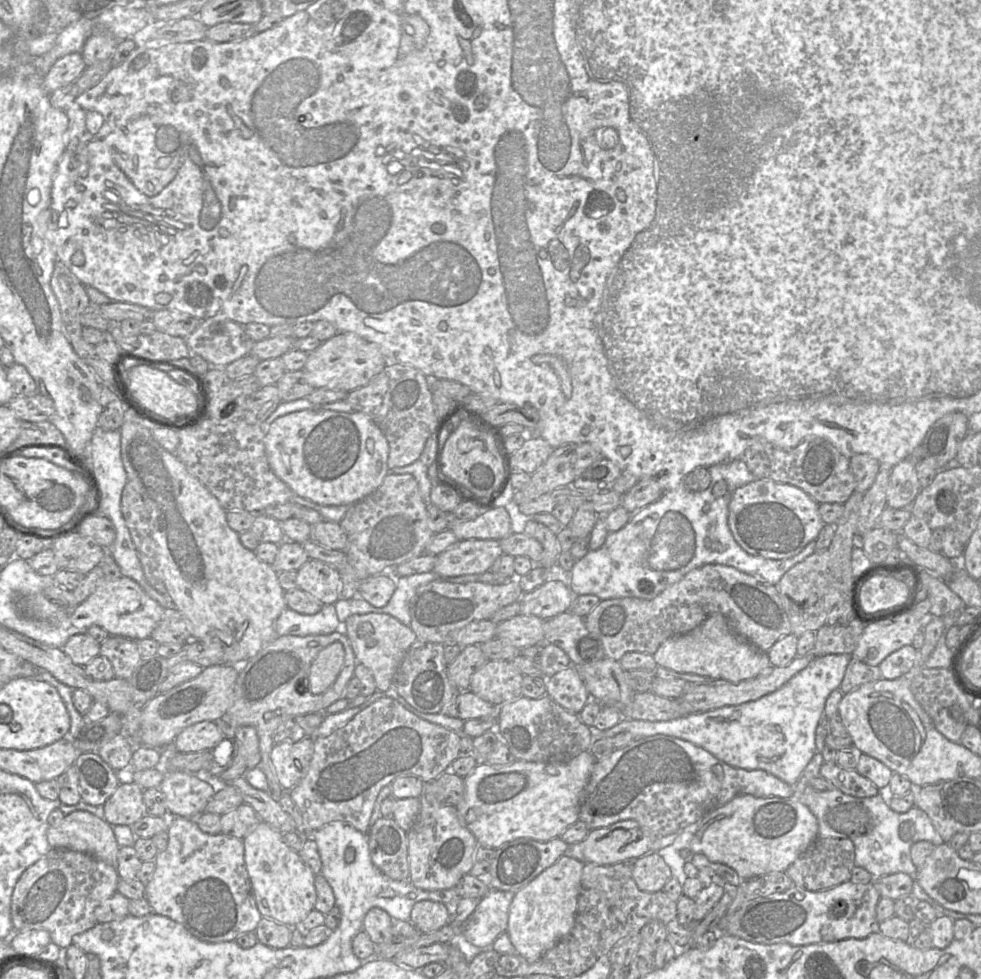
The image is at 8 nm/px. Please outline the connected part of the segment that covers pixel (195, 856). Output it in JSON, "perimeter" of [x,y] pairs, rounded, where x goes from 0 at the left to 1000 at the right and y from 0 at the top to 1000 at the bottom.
{"perimeter":[[[172,836],[170,866],[162,870],[157,877],[157,893],[148,904],[148,917],[156,933],[172,937],[188,946],[200,958],[213,963],[240,961],[252,952],[259,952],[267,935],[262,927],[251,888],[248,858],[225,851],[210,852],[204,848],[199,837]]]}

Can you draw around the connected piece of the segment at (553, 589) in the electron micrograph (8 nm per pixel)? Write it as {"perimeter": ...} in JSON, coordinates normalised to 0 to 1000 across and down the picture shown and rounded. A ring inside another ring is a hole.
{"perimeter":[[[559,592],[530,611],[530,627],[544,628],[554,633],[580,623],[585,607],[572,593]]]}

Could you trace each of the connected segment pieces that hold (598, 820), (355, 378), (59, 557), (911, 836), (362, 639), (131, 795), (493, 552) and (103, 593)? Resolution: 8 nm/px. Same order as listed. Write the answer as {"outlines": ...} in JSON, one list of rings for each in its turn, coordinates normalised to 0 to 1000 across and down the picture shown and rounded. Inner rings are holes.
{"outlines":[[[[677,750],[650,754],[641,761],[627,765],[621,772],[609,776],[600,799],[592,811],[590,839],[600,846],[622,844],[634,838],[647,838],[667,857],[695,848],[752,812],[806,815],[808,803],[779,787],[750,784],[735,777],[706,759]]],[[[345,339],[315,360],[309,379],[320,397],[334,396],[357,400],[376,391],[392,374],[392,365],[385,352],[360,339]]],[[[69,542],[44,552],[53,552],[52,562],[55,564],[60,582],[75,583],[86,587],[104,573],[107,562],[110,562],[80,543]]],[[[825,804],[817,813],[817,819],[832,835],[835,855],[865,857],[871,861],[872,885],[880,886],[891,897],[920,891],[933,899],[936,889],[928,874],[929,864],[941,858],[953,864],[962,859],[941,827],[931,823],[923,830],[912,829],[905,822],[903,807],[897,808],[893,813],[875,815],[853,805],[834,808]]],[[[380,625],[358,628],[349,636],[348,640],[364,676],[379,686],[384,705],[388,707],[396,705],[413,668],[425,655],[421,644],[397,627]]],[[[136,798],[124,799],[106,820],[106,838],[112,843],[134,844],[148,834],[146,805]]],[[[467,552],[444,568],[440,584],[451,589],[492,586],[513,566],[508,552]]],[[[123,588],[112,592],[104,589],[97,604],[70,626],[77,641],[102,639],[111,649],[123,650],[136,654],[152,652],[165,632],[167,622],[160,614],[152,610],[145,600],[131,589]]]]}

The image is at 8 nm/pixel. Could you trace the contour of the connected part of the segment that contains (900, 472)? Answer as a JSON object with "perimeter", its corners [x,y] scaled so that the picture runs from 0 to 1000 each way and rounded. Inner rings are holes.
{"perimeter":[[[919,470],[909,477],[903,501],[904,517],[923,519],[929,523],[929,515],[939,501],[934,477],[926,470]]]}

